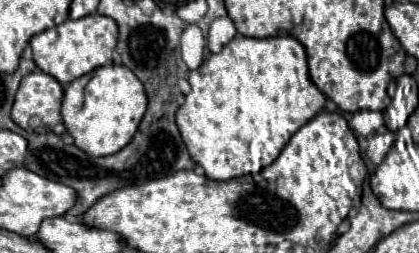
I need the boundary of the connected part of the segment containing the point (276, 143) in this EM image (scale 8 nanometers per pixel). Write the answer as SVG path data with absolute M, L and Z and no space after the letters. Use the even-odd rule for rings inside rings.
M235 35L221 53L211 55L199 69L189 75L191 93L177 111L177 125L181 137L191 153L191 159L205 169L205 175L213 181L229 181L243 175L255 175L263 167L271 165L291 135L313 119L325 105L325 95L309 77L307 53L303 45L291 37L267 37L251 39Z

